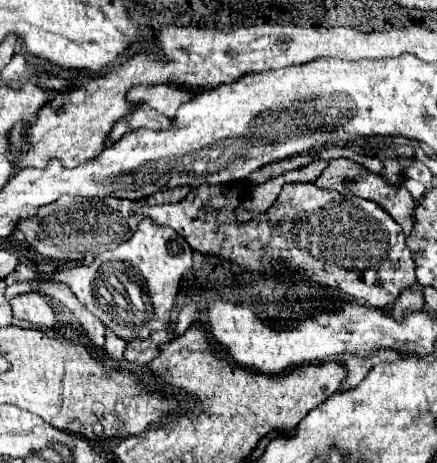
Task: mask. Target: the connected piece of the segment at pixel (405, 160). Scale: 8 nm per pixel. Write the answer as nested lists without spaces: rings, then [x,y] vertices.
[[[389,157],[383,159],[383,169],[381,177],[385,179],[387,185],[401,185],[405,181],[405,169],[413,163],[411,157]]]

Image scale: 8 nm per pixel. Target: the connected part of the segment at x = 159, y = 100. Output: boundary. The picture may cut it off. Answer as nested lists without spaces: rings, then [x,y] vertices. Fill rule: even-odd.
[[[153,85],[153,87],[133,87],[129,91],[129,101],[133,103],[149,103],[153,109],[173,117],[185,101],[193,97],[191,91],[179,89],[179,87],[169,87],[169,85]]]

